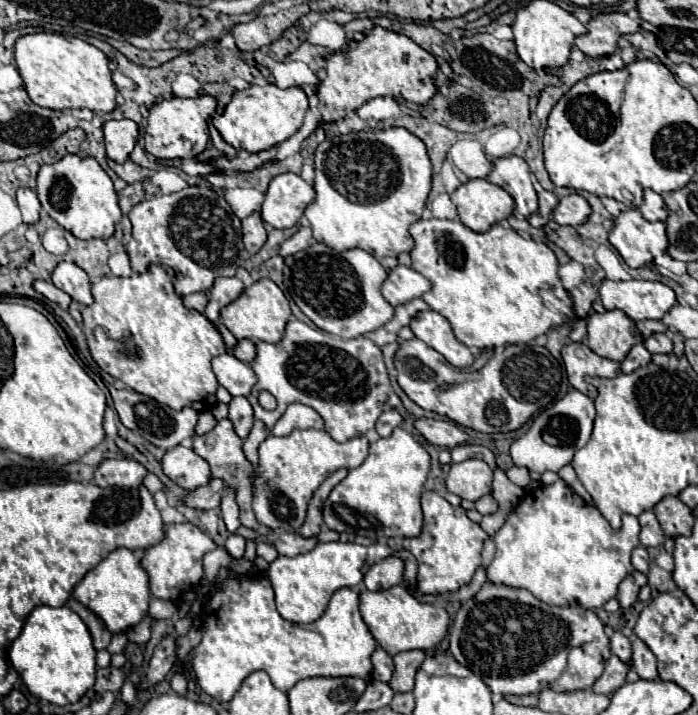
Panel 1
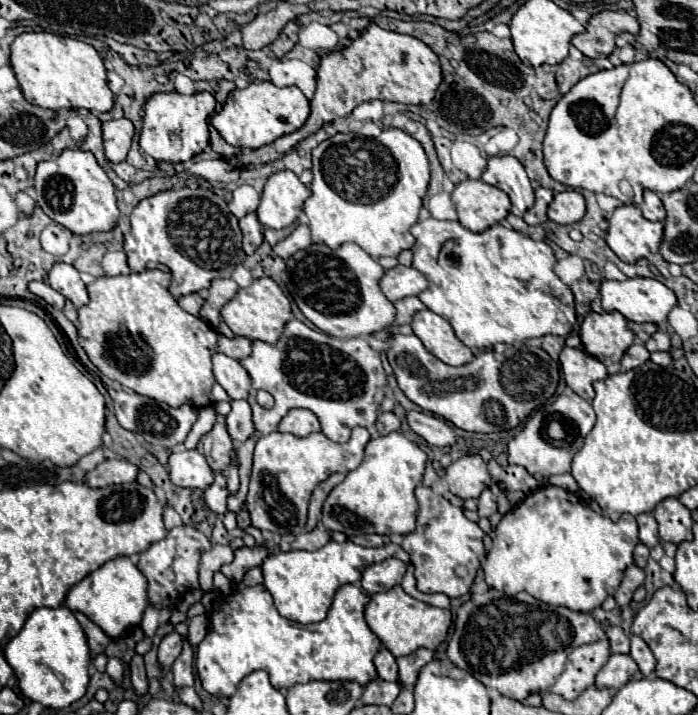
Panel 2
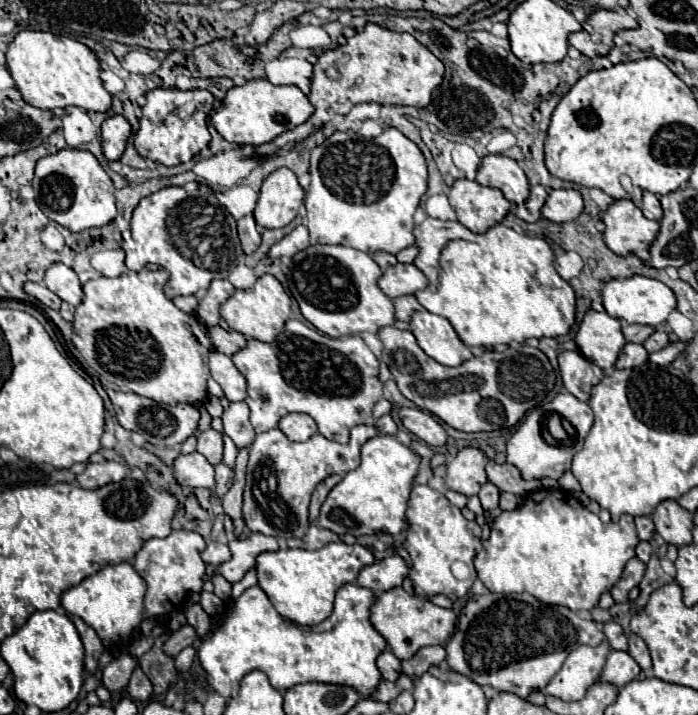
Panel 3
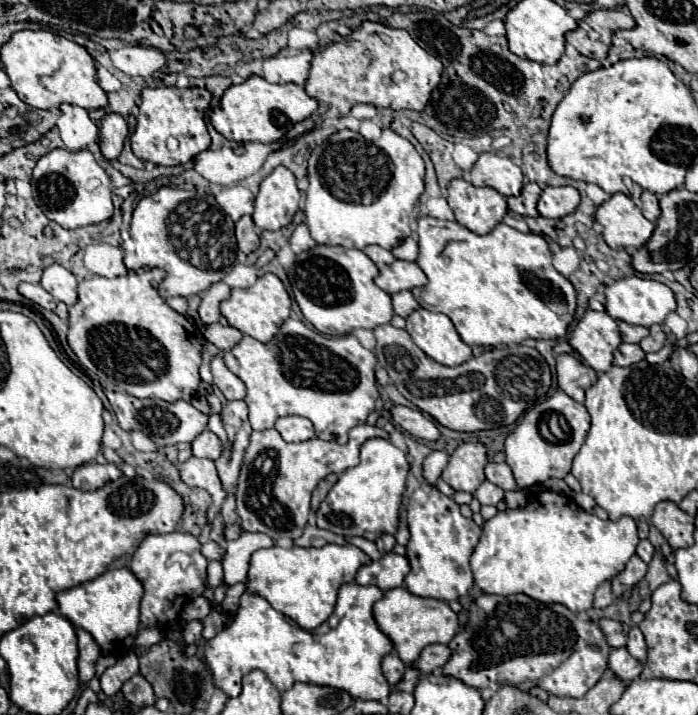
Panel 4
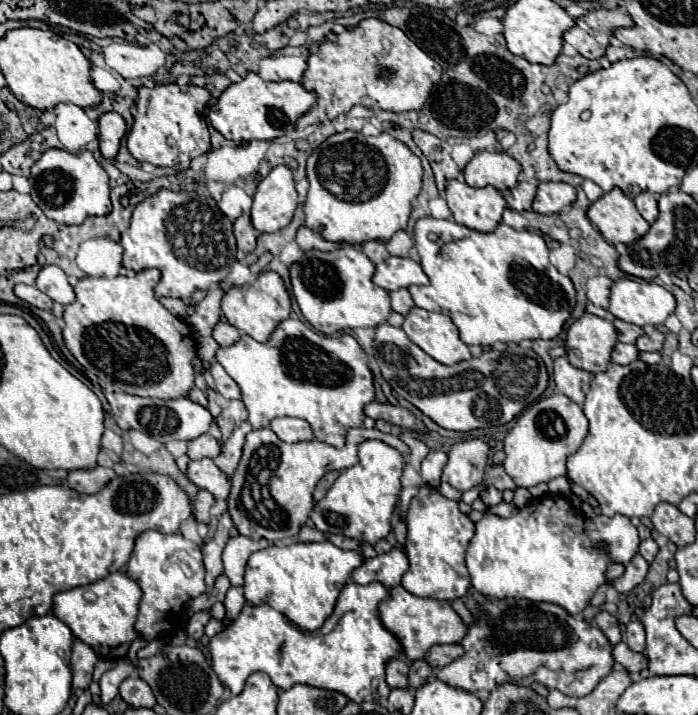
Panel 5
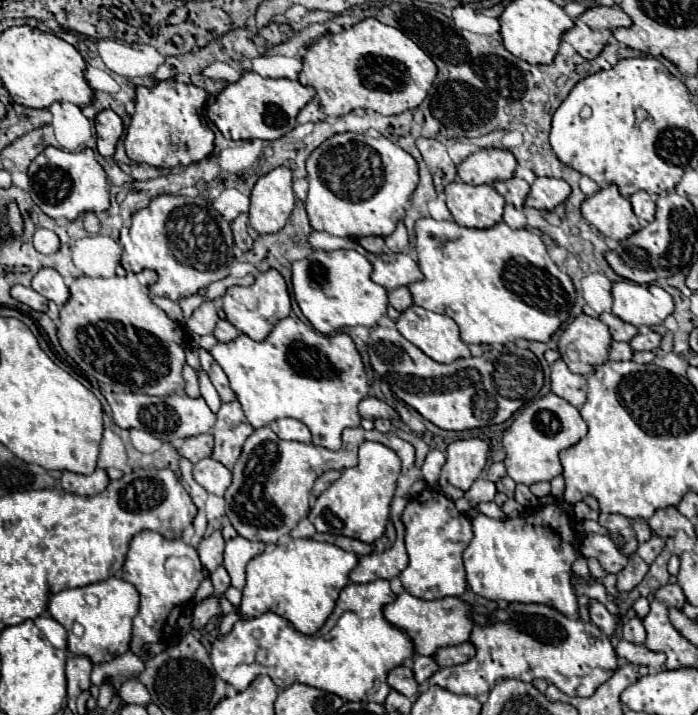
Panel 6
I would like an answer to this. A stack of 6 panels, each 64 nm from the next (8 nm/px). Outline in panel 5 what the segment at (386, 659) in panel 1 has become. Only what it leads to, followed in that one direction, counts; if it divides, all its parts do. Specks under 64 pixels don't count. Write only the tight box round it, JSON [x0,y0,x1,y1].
[386,656,408,688]

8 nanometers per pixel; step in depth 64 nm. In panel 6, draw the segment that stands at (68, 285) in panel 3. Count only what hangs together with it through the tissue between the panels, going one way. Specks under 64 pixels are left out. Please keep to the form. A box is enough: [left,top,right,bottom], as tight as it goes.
[32,268,70,306]

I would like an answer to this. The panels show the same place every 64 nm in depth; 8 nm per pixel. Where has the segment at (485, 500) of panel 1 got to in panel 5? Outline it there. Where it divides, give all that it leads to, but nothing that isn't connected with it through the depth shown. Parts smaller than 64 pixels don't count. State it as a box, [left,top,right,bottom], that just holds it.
[480,486,502,504]

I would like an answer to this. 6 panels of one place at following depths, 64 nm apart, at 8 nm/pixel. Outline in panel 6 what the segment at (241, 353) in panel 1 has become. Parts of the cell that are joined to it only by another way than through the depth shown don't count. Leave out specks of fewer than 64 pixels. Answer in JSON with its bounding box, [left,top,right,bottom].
[214,320,240,342]

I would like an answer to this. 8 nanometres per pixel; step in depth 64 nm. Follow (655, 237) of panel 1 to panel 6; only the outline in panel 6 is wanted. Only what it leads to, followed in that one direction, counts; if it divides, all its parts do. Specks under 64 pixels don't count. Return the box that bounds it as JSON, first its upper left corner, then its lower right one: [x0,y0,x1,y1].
[582,184,642,240]

